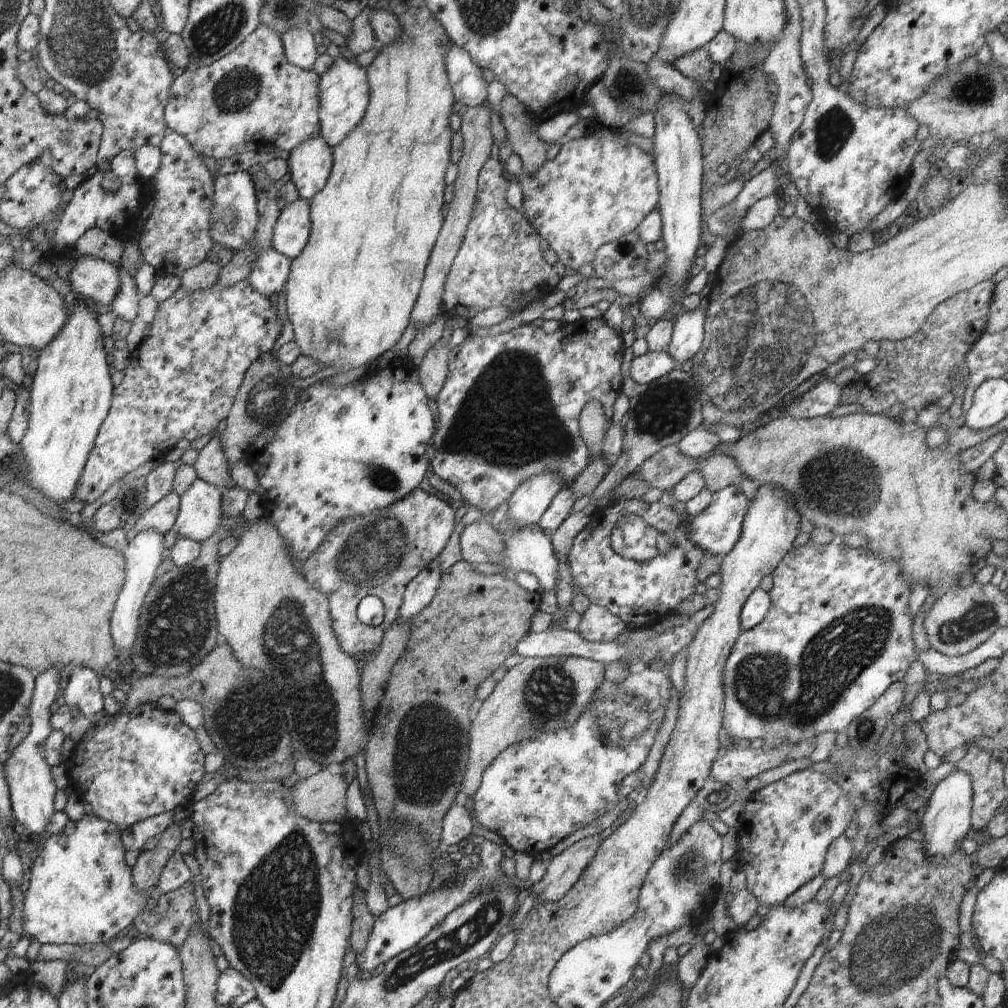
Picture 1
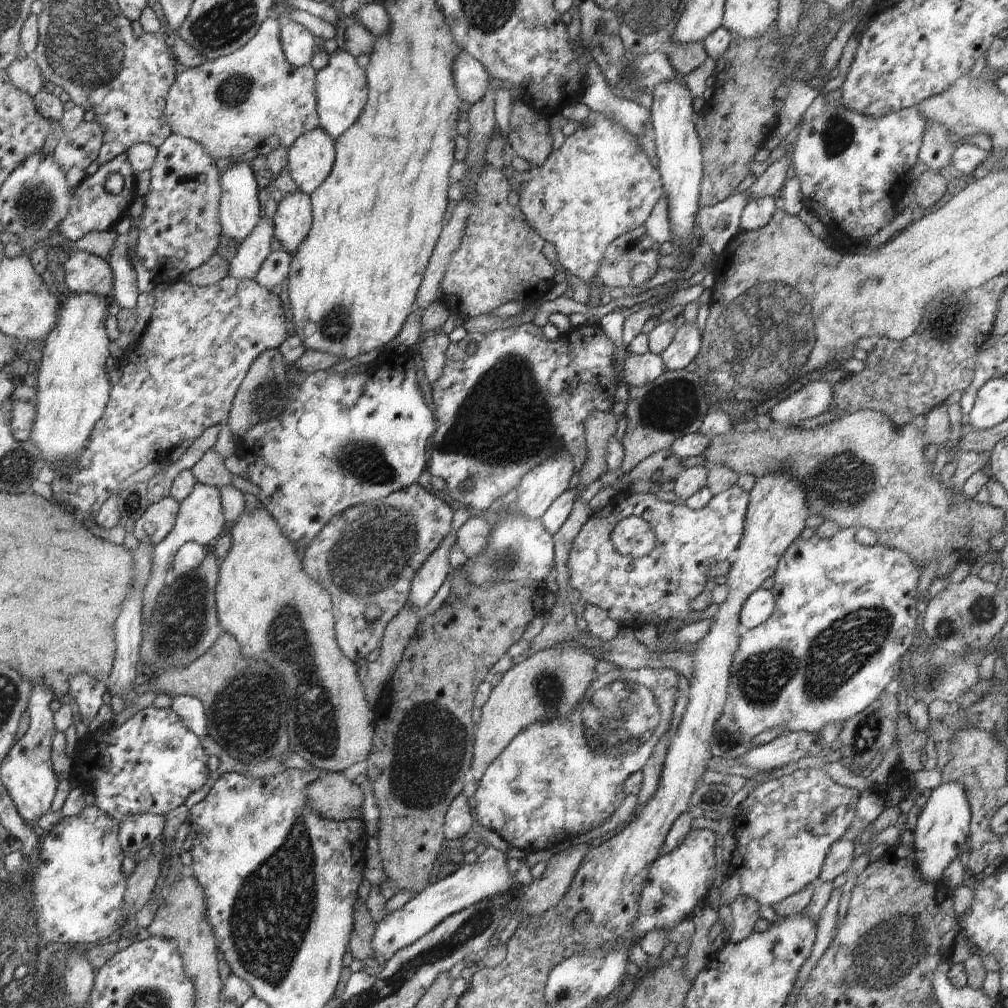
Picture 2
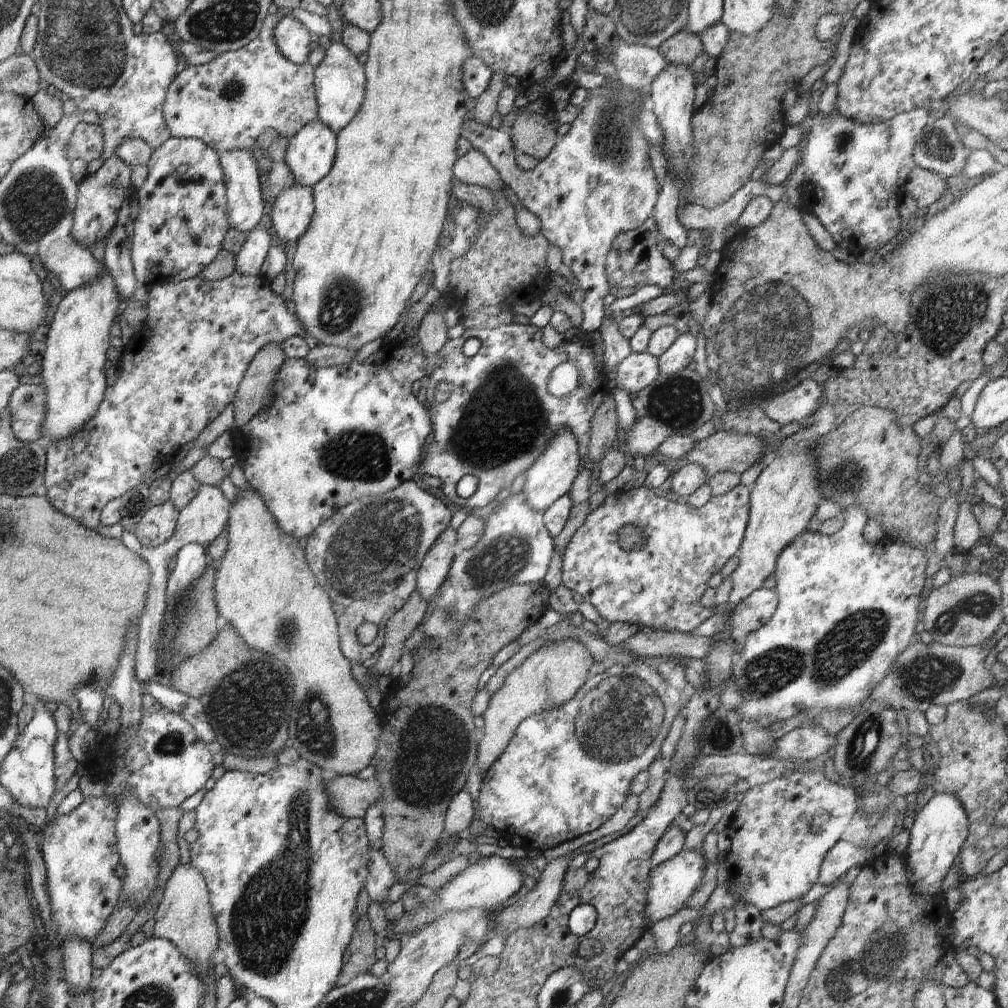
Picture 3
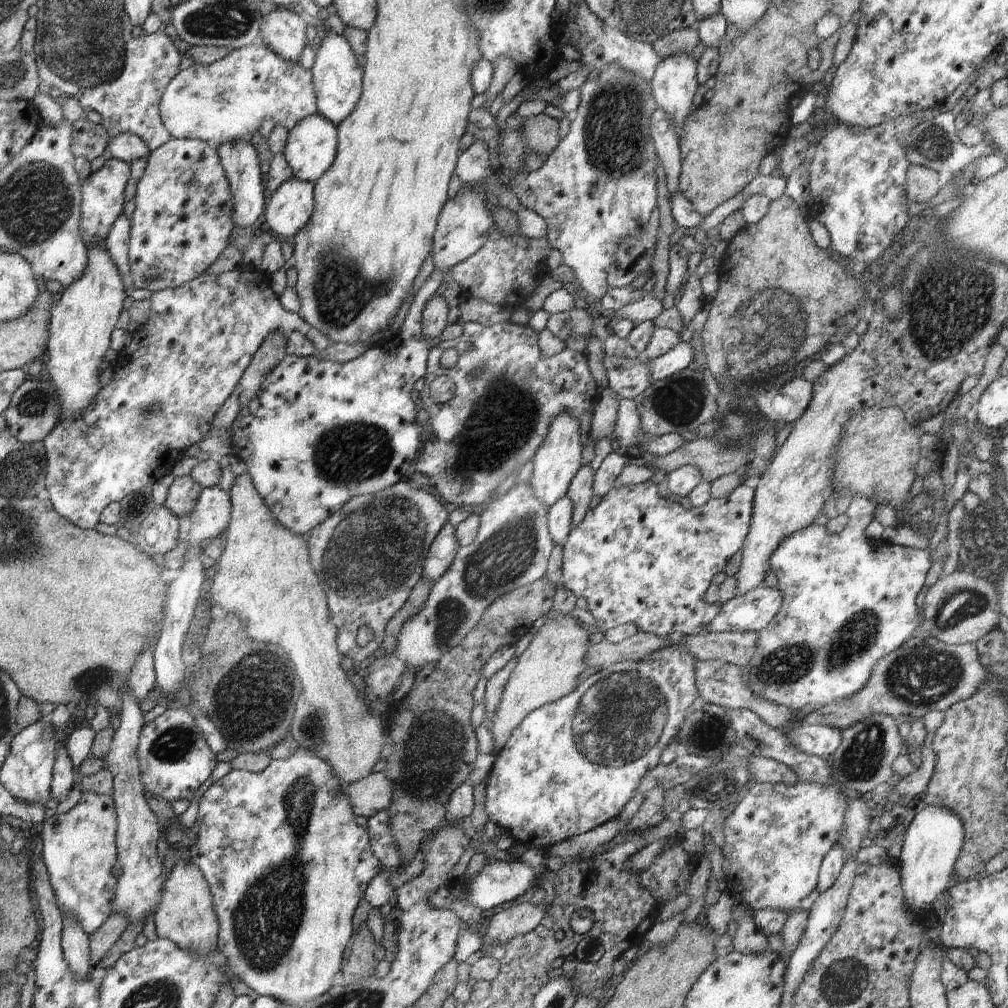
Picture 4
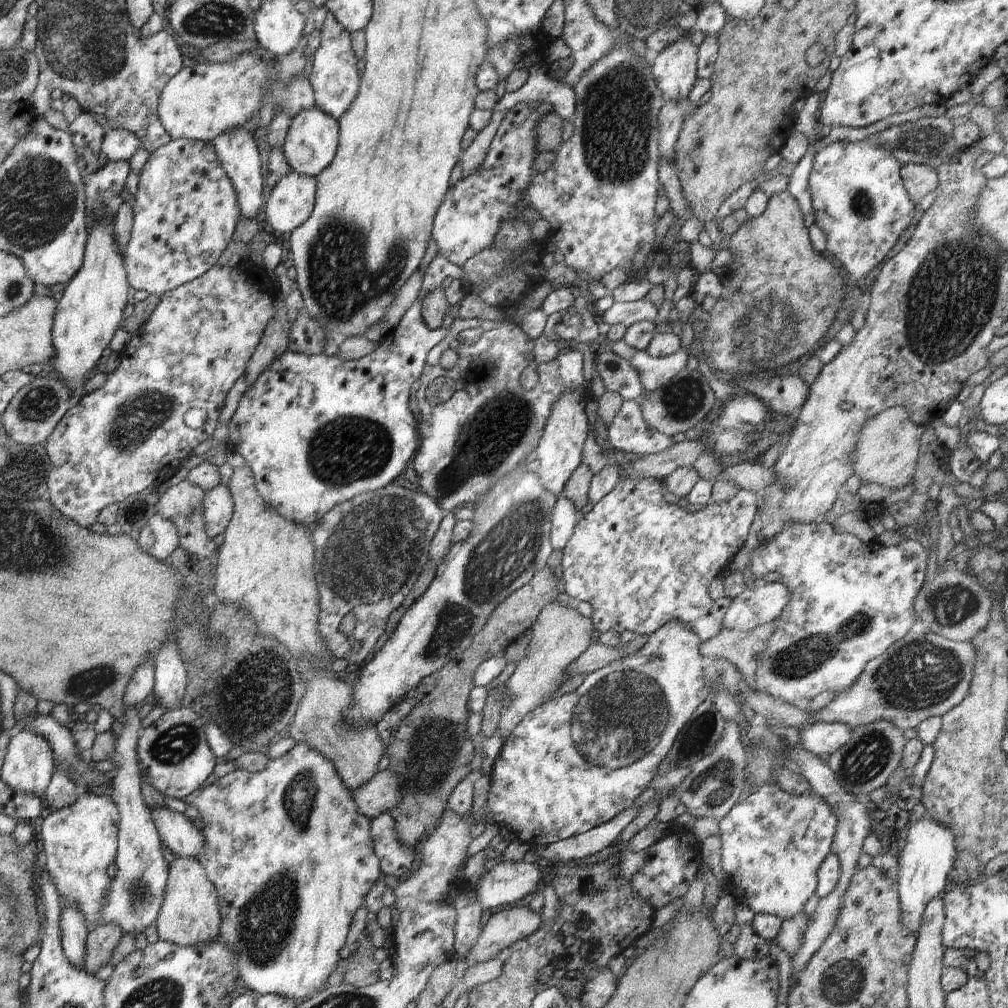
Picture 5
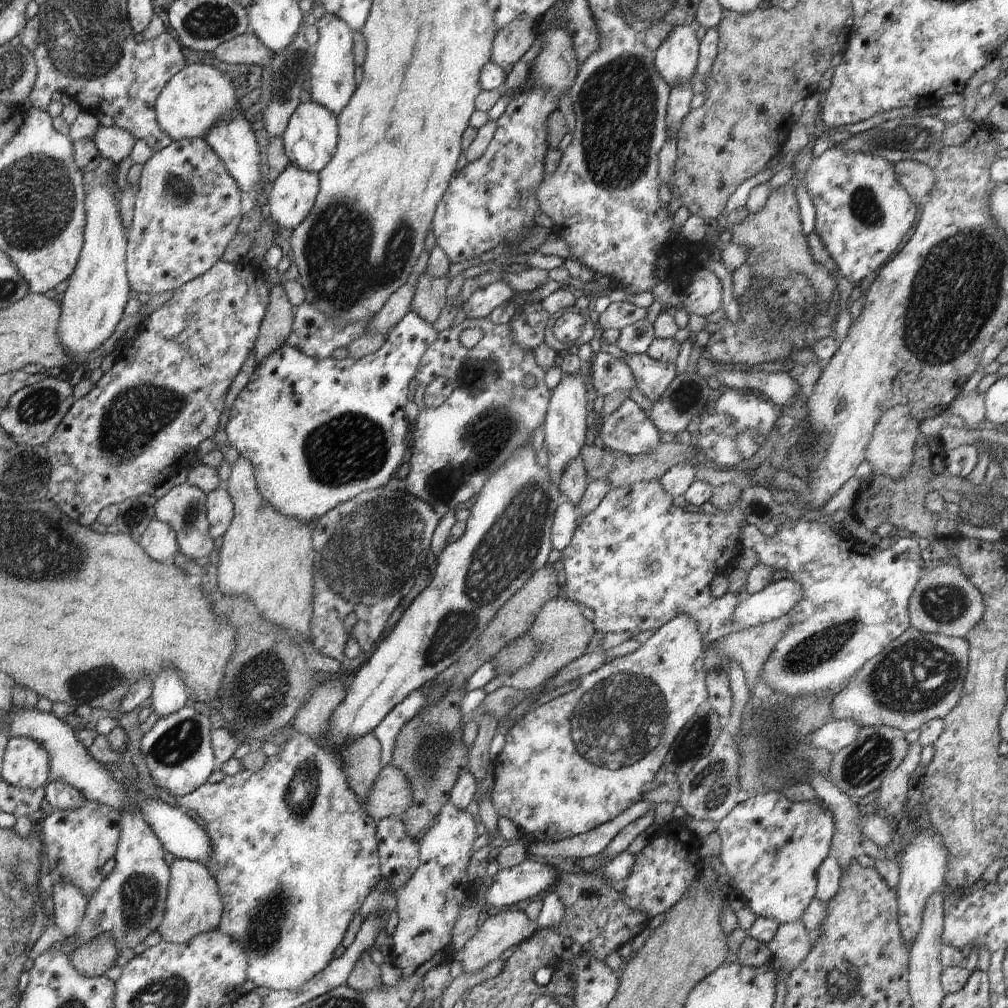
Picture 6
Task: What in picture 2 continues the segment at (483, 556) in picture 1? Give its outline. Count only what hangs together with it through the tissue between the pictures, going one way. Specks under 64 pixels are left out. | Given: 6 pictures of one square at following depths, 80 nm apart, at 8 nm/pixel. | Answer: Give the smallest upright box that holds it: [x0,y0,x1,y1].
[454,515,491,560]

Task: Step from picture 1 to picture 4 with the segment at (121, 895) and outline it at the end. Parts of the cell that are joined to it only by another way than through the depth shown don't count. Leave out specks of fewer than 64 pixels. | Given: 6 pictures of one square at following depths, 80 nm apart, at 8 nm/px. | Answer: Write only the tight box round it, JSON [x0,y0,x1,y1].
[42,791,117,936]

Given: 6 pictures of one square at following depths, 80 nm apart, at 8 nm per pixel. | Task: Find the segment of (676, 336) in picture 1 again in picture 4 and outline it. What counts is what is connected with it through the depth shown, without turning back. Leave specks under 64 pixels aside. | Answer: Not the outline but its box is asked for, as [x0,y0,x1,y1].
[648,335,694,383]

